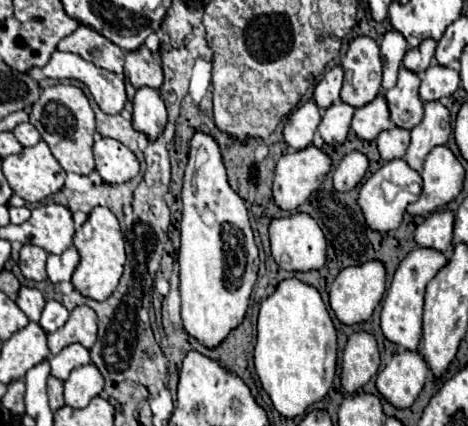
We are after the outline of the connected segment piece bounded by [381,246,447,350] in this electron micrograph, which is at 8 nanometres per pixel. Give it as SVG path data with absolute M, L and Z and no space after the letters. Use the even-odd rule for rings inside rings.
M415 246L399 264L391 288L383 300L383 310L381 310L381 330L383 334L407 348L407 350L417 350L419 346L419 338L421 338L421 316L423 316L423 296L425 296L425 286L431 280L431 276L435 276L435 272L447 262L445 254L433 248L423 248L423 246Z

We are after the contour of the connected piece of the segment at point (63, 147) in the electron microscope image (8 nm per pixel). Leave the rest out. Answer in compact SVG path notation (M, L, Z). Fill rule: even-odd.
M55 84L41 90L41 96L31 110L31 124L49 144L53 156L57 158L57 162L63 166L65 172L91 174L95 170L93 150L91 150L93 134L95 134L95 114L81 88L73 84Z

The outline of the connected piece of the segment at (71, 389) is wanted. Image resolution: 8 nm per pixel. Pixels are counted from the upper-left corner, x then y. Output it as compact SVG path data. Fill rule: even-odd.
M95 364L77 366L65 380L65 404L85 408L103 390L103 376Z

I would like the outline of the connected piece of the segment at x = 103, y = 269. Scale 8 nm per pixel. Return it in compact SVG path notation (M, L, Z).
M95 206L87 222L75 232L73 246L77 248L81 258L73 274L75 290L93 300L107 300L107 296L115 292L119 284L119 276L123 274L123 264L125 264L125 240L115 214L105 206Z

